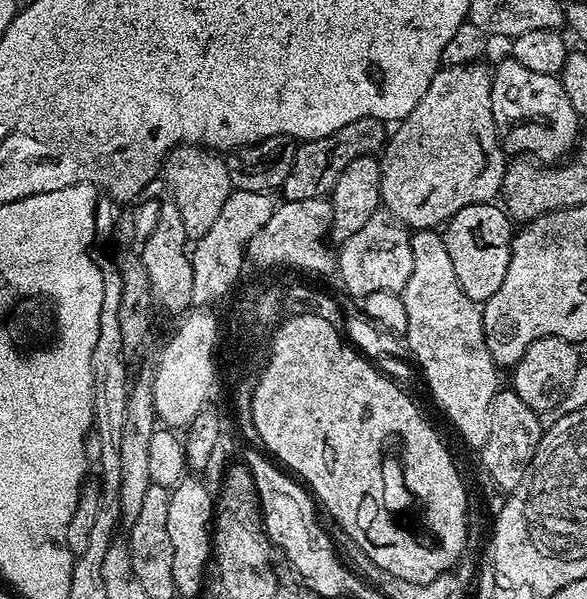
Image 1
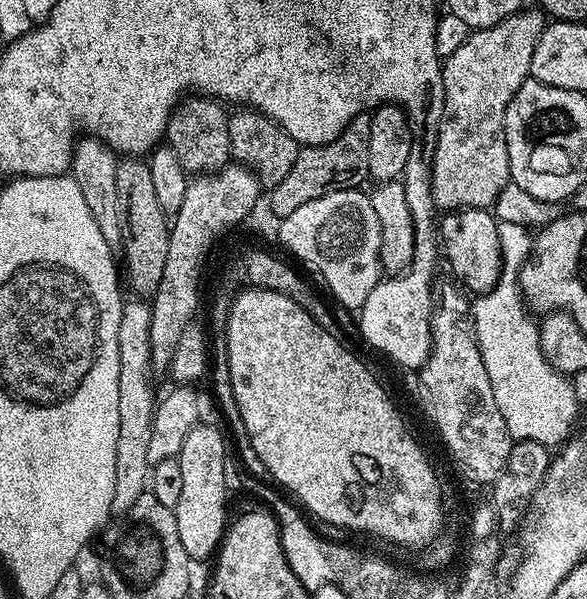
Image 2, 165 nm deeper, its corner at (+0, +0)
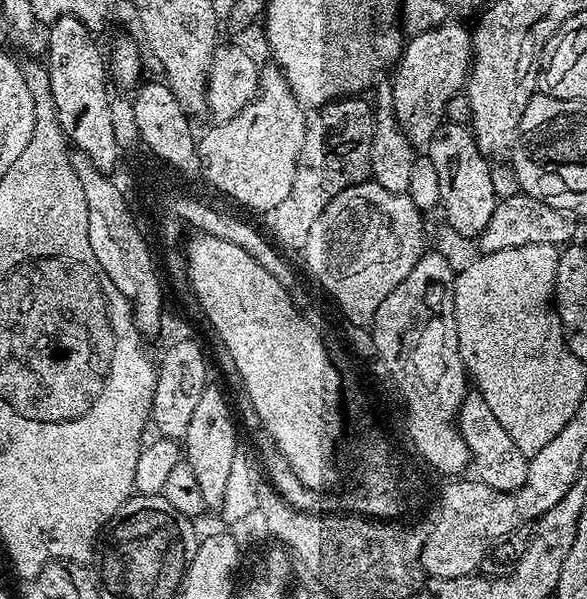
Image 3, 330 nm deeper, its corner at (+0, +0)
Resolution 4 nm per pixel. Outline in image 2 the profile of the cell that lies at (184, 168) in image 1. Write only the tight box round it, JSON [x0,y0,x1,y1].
[167,94,230,174]

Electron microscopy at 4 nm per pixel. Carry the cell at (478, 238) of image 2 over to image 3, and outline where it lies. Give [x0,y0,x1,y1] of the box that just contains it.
[426,122,498,237]

